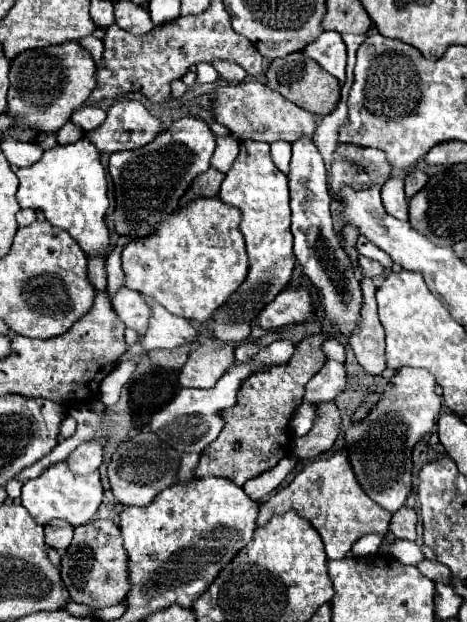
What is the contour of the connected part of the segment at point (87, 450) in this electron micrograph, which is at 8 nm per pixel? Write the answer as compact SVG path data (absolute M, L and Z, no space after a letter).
M92 439L92 441L86 441L86 443L78 445L68 455L68 465L76 473L86 475L86 473L92 473L92 471L96 471L100 467L102 455L104 455L104 447L100 443L96 443L96 439Z

